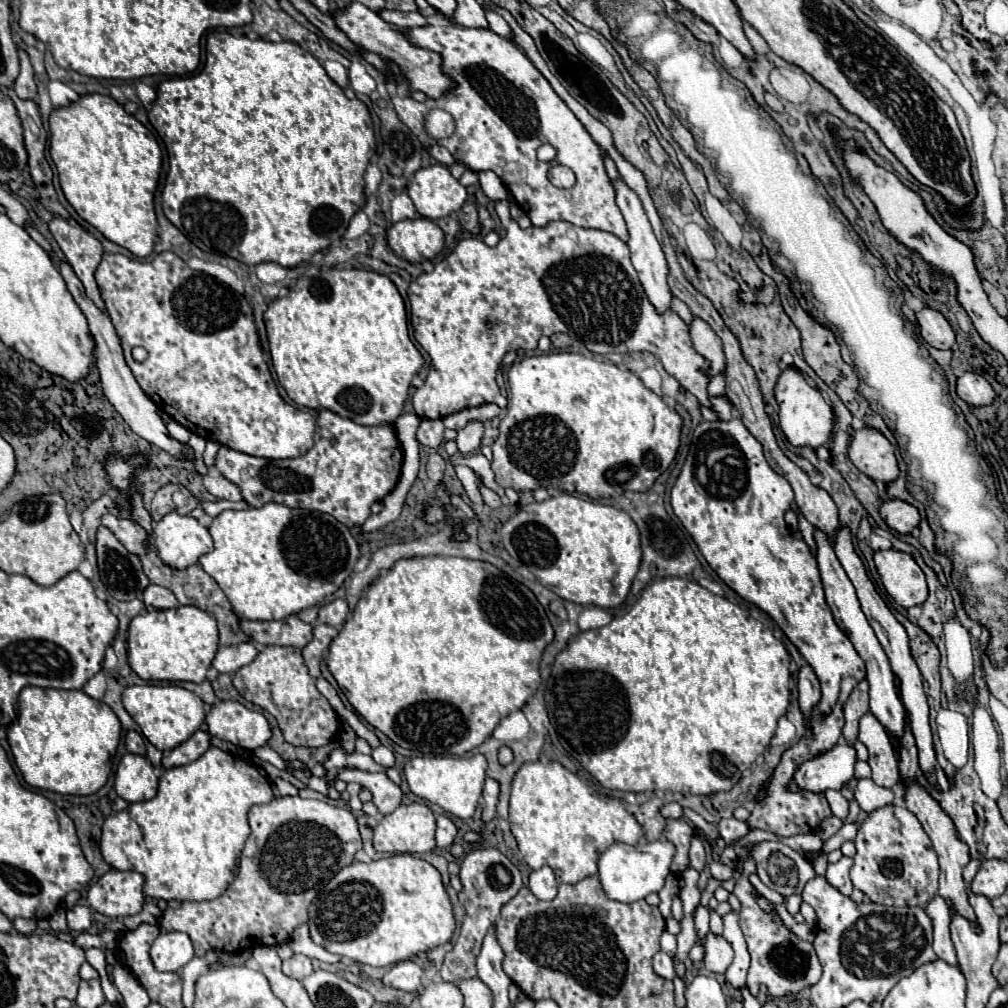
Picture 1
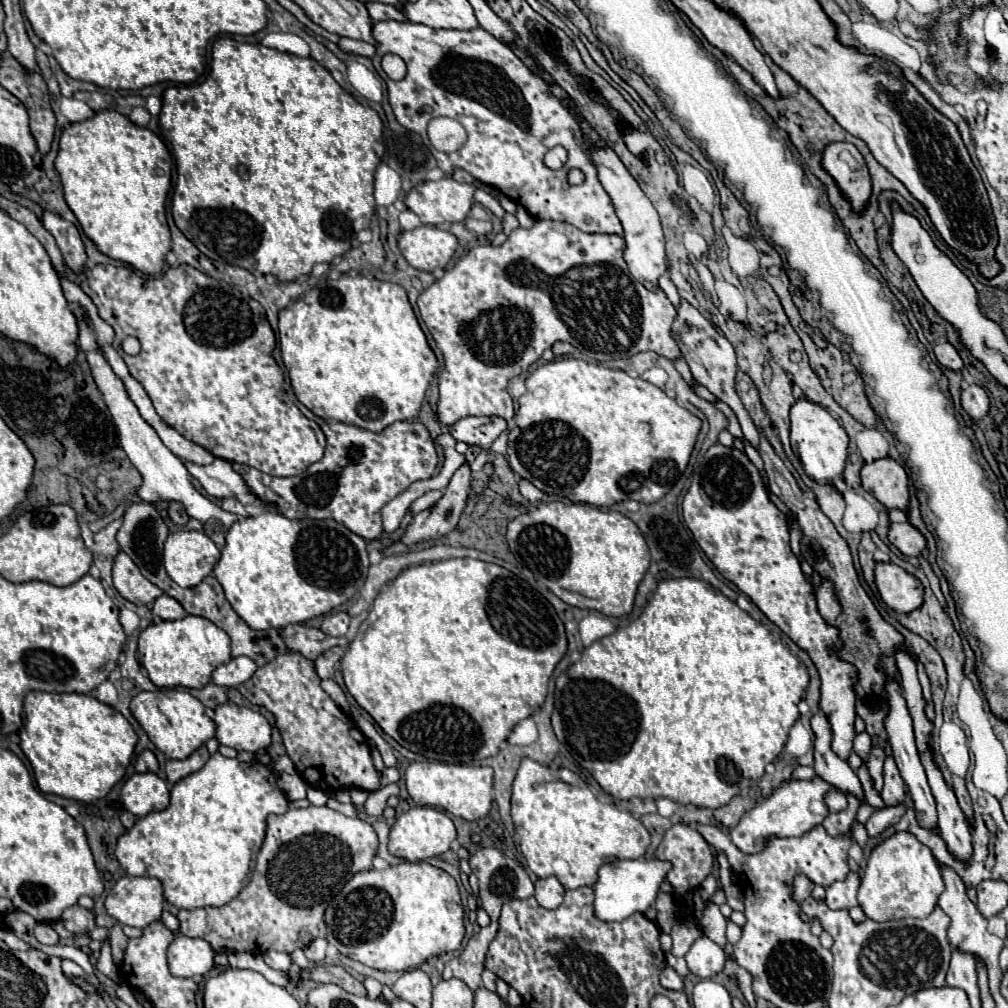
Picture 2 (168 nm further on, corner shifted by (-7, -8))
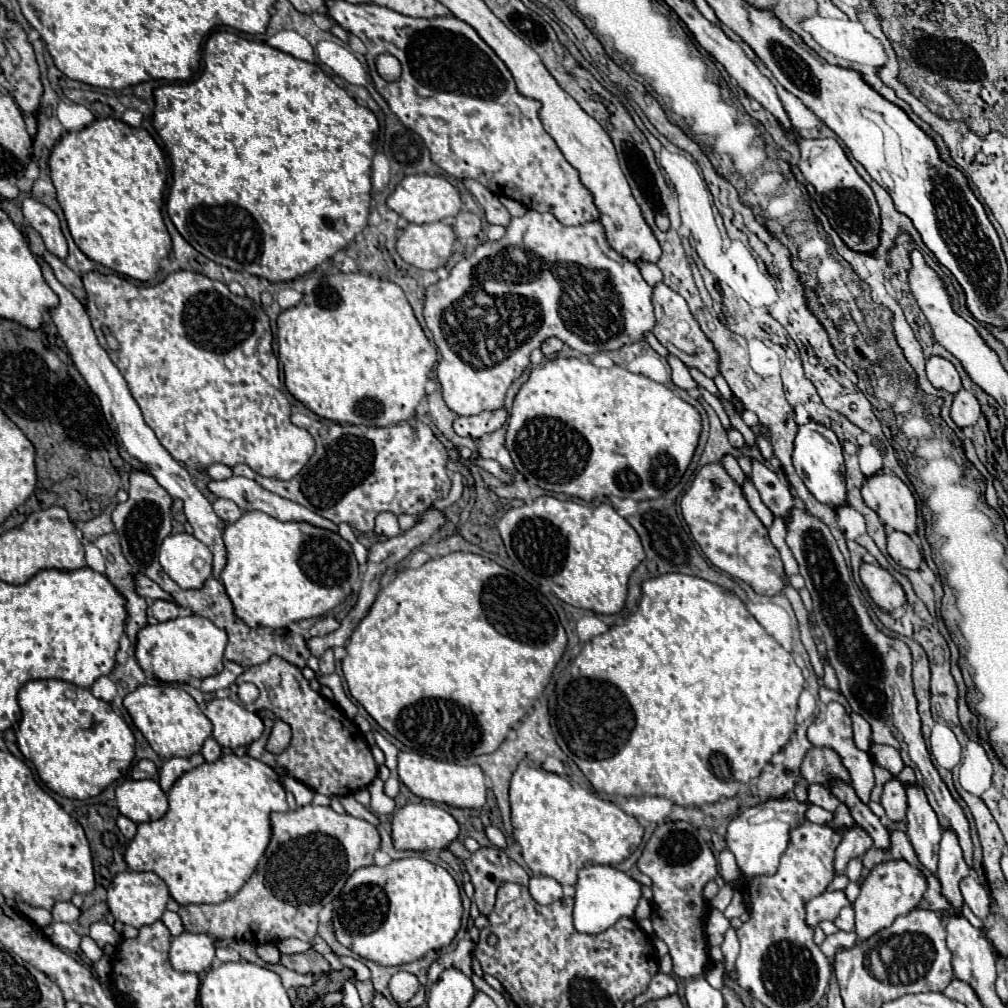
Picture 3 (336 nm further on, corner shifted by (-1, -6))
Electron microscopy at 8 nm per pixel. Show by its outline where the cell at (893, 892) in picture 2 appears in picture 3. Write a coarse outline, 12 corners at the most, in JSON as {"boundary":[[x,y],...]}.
{"boundary":[[904,858],[876,864],[854,902],[858,938],[910,914],[928,890]]}

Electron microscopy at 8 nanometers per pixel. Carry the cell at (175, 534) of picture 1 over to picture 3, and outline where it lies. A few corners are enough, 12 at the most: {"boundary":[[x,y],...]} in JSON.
{"boundary":[[170,534],[160,566],[180,588],[202,588],[212,552],[192,534]]}

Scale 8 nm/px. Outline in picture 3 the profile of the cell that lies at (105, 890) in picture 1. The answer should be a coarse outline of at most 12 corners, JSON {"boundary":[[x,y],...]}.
{"boundary":[[126,870],[108,888],[114,920],[142,928],[170,894],[152,872]]}

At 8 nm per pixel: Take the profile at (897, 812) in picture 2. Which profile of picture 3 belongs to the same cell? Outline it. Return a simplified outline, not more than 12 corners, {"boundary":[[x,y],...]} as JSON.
{"boundary":[[862,826],[848,828],[838,846],[836,874],[846,870],[846,860],[862,858],[874,840]]}

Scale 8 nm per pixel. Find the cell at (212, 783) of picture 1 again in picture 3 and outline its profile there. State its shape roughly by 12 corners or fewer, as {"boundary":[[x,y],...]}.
{"boundary":[[224,754],[182,774],[124,860],[180,906],[246,884],[288,812],[280,776]]}

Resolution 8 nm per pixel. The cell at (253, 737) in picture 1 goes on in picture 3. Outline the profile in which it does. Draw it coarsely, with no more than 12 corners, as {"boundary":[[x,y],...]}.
{"boundary":[[230,698],[210,700],[204,714],[214,740],[234,750],[264,732],[262,720]]}

